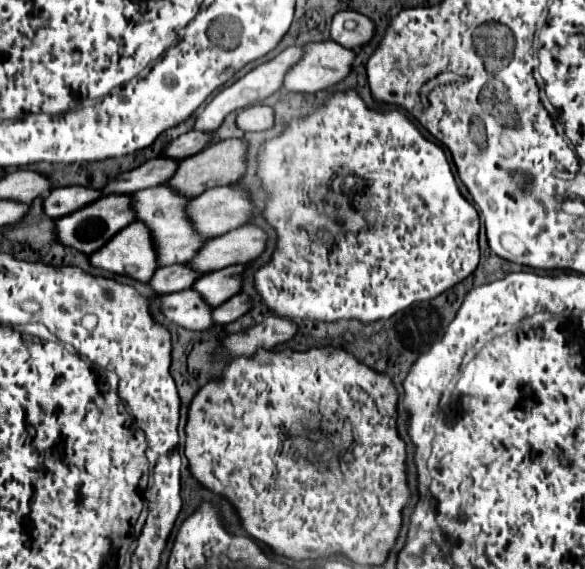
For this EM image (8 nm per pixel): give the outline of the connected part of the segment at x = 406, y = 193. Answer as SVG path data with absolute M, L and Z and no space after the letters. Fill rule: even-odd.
M355 90L335 92L323 108L317 108L305 120L293 120L291 128L277 140L279 144L273 144L273 156L271 148L265 148L261 154L261 178L265 190L271 194L265 216L277 228L279 239L271 260L257 272L257 290L263 302L279 316L319 322L337 322L341 318L373 322L389 318L413 302L431 300L443 294L477 268L479 214L473 204L461 196L443 148L423 138L399 110L375 112L365 106ZM337 170L360 180L351 206L363 210L365 228L351 233L344 230L337 236L332 236L326 228L316 230L311 224L293 228L291 208L307 206L309 194L315 192L317 186L331 192L347 192L342 178L335 174ZM325 242L333 242L333 248L327 250Z

